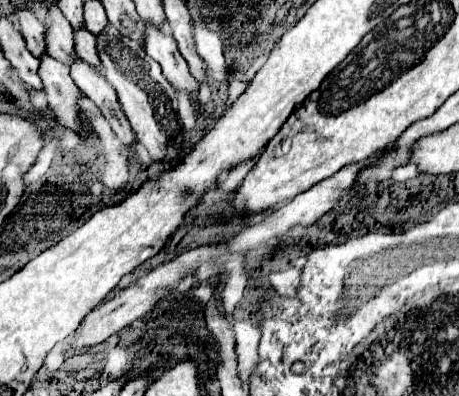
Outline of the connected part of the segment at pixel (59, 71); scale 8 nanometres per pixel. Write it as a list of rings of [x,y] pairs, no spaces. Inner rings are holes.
[[[45,55],[41,59],[41,79],[45,85],[45,93],[49,97],[49,107],[53,109],[57,121],[79,133],[83,139],[87,139],[91,135],[91,131],[85,129],[85,119],[81,117],[81,107],[79,107],[79,99],[81,99],[81,91],[77,89],[77,85],[73,83],[71,75],[69,75],[69,67],[61,65],[59,61],[55,61],[53,57]],[[69,119],[75,119],[77,125],[67,123]]]

